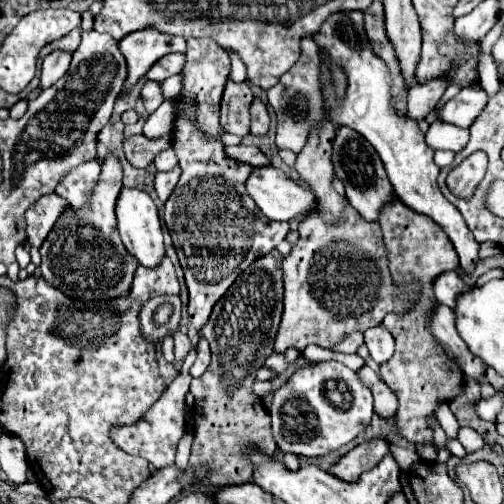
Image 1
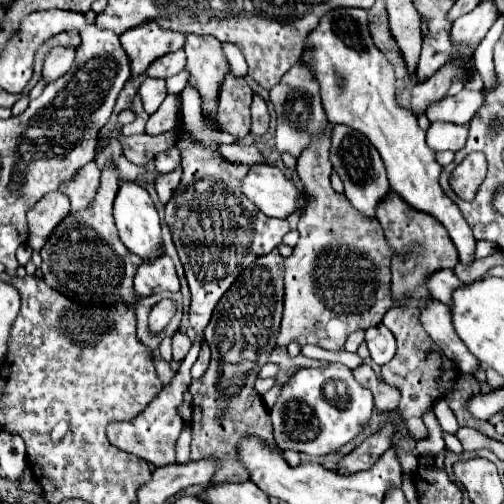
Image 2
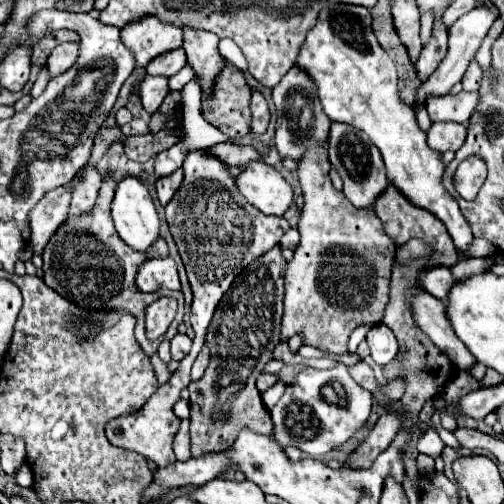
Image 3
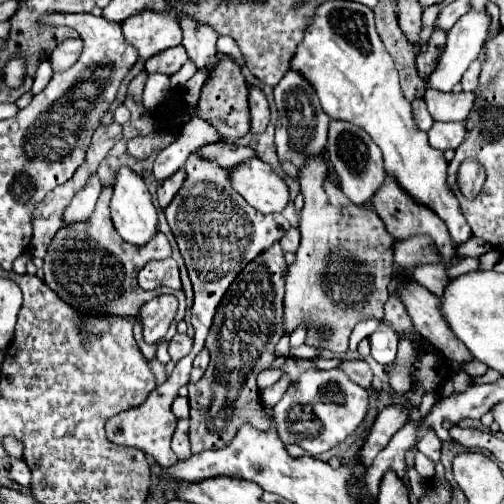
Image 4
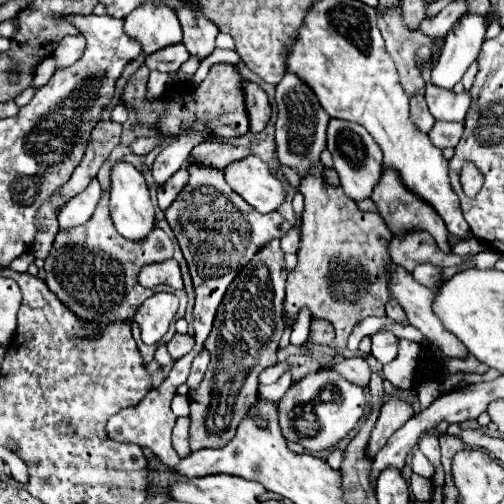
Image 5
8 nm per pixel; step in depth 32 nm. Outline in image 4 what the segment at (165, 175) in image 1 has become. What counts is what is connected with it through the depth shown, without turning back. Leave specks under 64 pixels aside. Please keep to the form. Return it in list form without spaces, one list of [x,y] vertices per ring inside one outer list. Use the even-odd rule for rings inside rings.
[[[184,168],[174,172],[168,180],[158,182],[158,202],[160,202],[160,208],[166,208],[172,202],[172,196],[176,196],[176,192],[180,190],[182,180],[184,180]]]

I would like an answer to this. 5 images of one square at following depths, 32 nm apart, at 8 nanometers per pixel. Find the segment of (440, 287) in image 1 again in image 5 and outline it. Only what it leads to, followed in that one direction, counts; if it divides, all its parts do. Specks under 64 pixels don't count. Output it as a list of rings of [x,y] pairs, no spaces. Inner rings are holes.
[[[420,264],[414,268],[412,272],[414,280],[420,282],[422,286],[428,286],[432,290],[438,290],[442,284],[442,268],[434,266],[434,264]]]

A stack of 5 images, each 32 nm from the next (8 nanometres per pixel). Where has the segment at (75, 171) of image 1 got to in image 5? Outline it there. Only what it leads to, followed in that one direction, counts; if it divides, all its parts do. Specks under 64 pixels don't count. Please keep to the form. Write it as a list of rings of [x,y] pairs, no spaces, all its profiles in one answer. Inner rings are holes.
[[[92,178],[92,182],[88,184],[88,188],[80,194],[76,194],[60,212],[58,222],[60,222],[60,230],[76,226],[76,224],[86,224],[98,204],[100,198],[100,184],[96,178]]]

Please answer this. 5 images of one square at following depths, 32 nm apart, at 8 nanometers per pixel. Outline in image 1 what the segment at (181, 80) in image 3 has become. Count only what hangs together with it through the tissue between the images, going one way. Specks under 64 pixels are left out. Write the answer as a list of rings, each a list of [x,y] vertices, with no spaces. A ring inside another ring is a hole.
[[[178,74],[178,76],[172,76],[172,78],[168,78],[168,80],[162,82],[162,94],[164,94],[164,100],[176,98],[176,92],[180,92],[180,74]]]

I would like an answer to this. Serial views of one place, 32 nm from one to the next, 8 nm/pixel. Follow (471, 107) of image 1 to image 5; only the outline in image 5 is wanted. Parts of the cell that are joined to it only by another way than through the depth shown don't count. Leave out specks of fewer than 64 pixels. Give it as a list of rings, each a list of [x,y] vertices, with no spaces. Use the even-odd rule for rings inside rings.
[[[432,84],[426,86],[426,102],[428,110],[436,120],[448,120],[448,122],[464,122],[466,112],[470,108],[470,94],[454,94],[452,90],[432,88]]]

